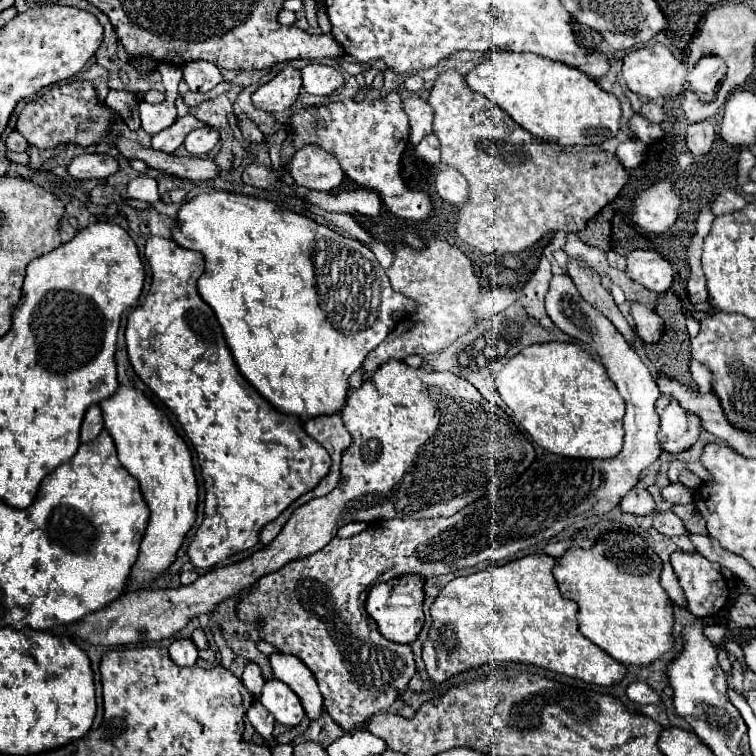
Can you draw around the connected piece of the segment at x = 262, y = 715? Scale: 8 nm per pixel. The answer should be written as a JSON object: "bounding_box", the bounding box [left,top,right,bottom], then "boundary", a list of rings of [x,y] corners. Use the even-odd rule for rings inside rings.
{"bounding_box":[247,703,275,737],"boundary":[[[253,703],[253,709],[247,711],[247,719],[255,727],[255,731],[261,733],[263,737],[269,737],[271,735],[273,725],[275,725],[275,719],[273,719],[273,715],[261,703]]]}

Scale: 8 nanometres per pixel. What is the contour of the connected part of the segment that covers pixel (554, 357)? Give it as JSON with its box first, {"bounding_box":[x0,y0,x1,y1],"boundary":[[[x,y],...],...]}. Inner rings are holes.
{"bounding_box":[495,343,625,459],"boundary":[[[537,343],[521,349],[497,375],[495,385],[518,425],[541,449],[573,459],[609,459],[623,445],[625,403],[609,381],[605,367],[575,343]]]}

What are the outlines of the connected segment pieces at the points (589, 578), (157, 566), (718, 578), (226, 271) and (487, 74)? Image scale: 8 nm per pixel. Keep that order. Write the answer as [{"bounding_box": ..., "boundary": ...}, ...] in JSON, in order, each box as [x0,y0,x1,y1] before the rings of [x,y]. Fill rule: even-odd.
[{"bounding_box":[553,531,673,667],"boundary":[[[609,531],[601,535],[589,549],[569,547],[561,557],[555,559],[553,575],[561,593],[579,605],[577,621],[579,631],[585,637],[623,665],[645,667],[667,653],[673,645],[673,603],[659,583],[661,567],[661,557],[639,531]]]},{"bounding_box":[99,385,197,587],"boundary":[[[129,385],[119,389],[99,403],[103,411],[105,429],[115,439],[119,459],[125,469],[139,481],[143,497],[151,509],[151,519],[141,543],[139,561],[131,573],[131,587],[143,587],[159,573],[163,573],[175,559],[185,533],[195,523],[197,507],[197,479],[191,463],[187,443],[177,435],[169,417],[147,395]]]},{"bounding_box":[671,551,727,617],"boundary":[[[675,551],[671,555],[671,565],[679,577],[691,615],[711,617],[727,603],[727,581],[717,563],[707,561],[699,553]]]},{"bounding_box":[171,193,415,421],"boundary":[[[201,193],[181,205],[171,237],[179,247],[203,253],[207,275],[201,275],[197,281],[197,291],[215,311],[243,377],[273,407],[297,415],[301,421],[341,411],[351,373],[389,335],[391,313],[415,309],[413,301],[391,289],[385,271],[369,247],[261,197]],[[189,235],[195,235],[195,243],[189,243]]]},{"bounding_box":[465,51,621,145],"boundary":[[[491,51],[491,55],[465,75],[467,87],[499,105],[515,123],[535,137],[567,145],[601,145],[621,127],[621,107],[615,95],[607,95],[591,77],[565,63],[541,55]],[[539,83],[547,83],[547,107],[539,103]]]}]

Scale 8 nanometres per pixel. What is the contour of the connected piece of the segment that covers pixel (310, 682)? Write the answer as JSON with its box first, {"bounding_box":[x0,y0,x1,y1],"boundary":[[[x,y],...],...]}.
{"bounding_box":[269,653,323,721],"boundary":[[[275,653],[269,657],[273,673],[279,681],[287,683],[301,699],[303,705],[309,705],[307,717],[311,721],[317,721],[323,713],[323,697],[317,687],[315,677],[305,669],[305,663],[297,661],[297,657],[289,657],[283,653]]]}

